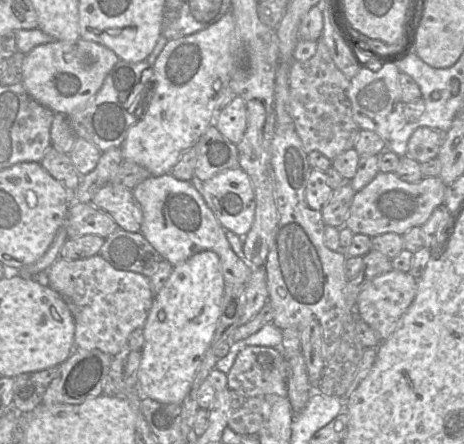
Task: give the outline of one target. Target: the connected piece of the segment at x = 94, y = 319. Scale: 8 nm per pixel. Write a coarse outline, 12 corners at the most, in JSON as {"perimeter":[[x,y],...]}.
{"perimeter":[[101,255],[45,271],[75,348],[123,356],[154,294]]}

